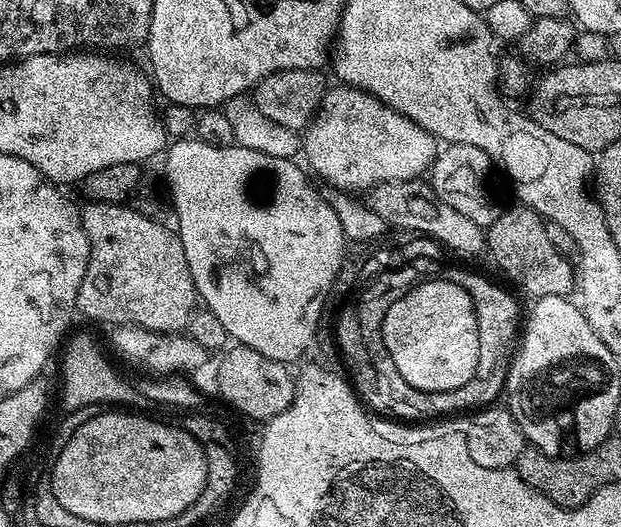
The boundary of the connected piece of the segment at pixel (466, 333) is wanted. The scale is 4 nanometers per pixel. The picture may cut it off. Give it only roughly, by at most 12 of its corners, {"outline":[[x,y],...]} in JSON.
{"outline":[[410,285],[383,320],[399,376],[423,392],[478,377],[471,296]]}

